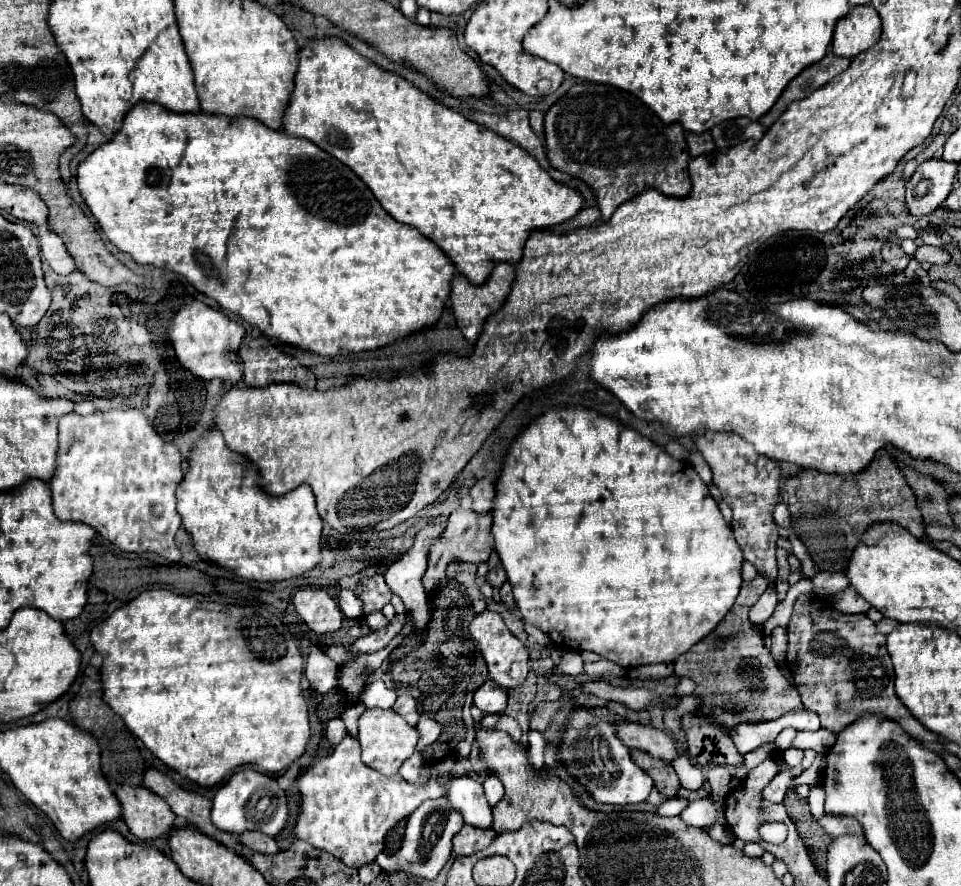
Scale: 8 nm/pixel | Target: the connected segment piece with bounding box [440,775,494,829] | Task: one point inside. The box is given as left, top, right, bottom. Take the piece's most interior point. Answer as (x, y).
(466, 794)

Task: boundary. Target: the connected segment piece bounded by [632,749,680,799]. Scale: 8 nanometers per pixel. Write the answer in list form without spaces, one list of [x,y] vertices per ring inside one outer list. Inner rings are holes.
[[[632,749],[632,761],[654,779],[654,787],[664,795],[664,799],[672,799],[678,795],[680,781],[672,765],[660,763],[660,759],[654,759],[638,749]]]

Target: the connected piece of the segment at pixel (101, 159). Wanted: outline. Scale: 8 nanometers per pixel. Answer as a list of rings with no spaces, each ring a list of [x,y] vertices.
[[[138,103],[124,117],[122,129],[114,135],[114,139],[98,147],[86,161],[80,163],[78,189],[110,243],[114,243],[120,251],[130,253],[136,263],[154,265],[184,275],[200,293],[212,297],[220,307],[240,315],[246,323],[258,327],[266,337],[322,357],[380,349],[412,333],[418,333],[424,327],[432,327],[444,311],[446,299],[450,297],[452,279],[456,275],[456,267],[444,255],[444,251],[426,239],[418,229],[392,219],[376,201],[372,191],[364,185],[364,181],[356,177],[346,165],[342,165],[314,143],[292,137],[286,131],[272,131],[250,117],[226,117],[208,113],[176,115],[158,103]]]

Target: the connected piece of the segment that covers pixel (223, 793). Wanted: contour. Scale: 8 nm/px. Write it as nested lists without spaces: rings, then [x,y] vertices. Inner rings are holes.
[[[242,769],[234,773],[222,787],[218,787],[212,799],[212,823],[236,837],[244,831],[262,831],[264,835],[276,837],[288,821],[288,801],[276,779],[254,769]]]

